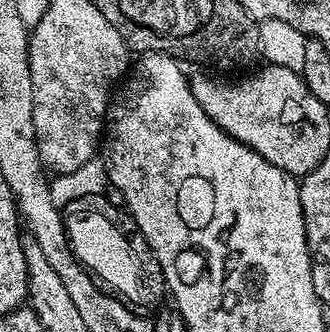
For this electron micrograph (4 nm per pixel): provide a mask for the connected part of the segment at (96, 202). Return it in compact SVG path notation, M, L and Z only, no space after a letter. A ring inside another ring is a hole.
M103 193L97 195L85 195L81 199L73 199L61 210L63 214L63 226L67 232L67 241L71 245L73 255L83 268L95 278L100 286L105 287L105 292L115 300L120 301L129 309L147 311L143 309L155 309L162 303L167 293L167 283L163 279L161 263L153 255L149 243L141 235L137 223L131 218L126 209L113 207L109 199Z

